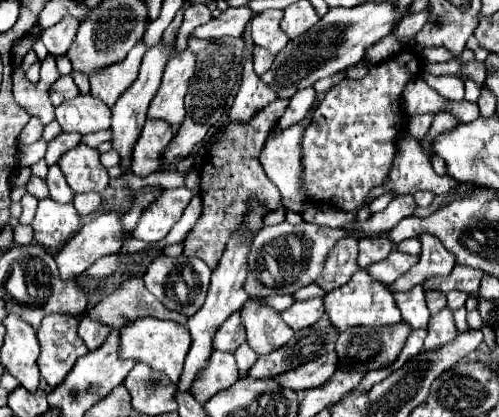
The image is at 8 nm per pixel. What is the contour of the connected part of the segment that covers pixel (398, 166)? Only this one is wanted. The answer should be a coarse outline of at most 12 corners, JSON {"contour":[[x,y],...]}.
{"contour":[[401,134],[399,150],[383,188],[369,202],[393,190],[449,194],[461,182],[437,176],[417,138]]}

